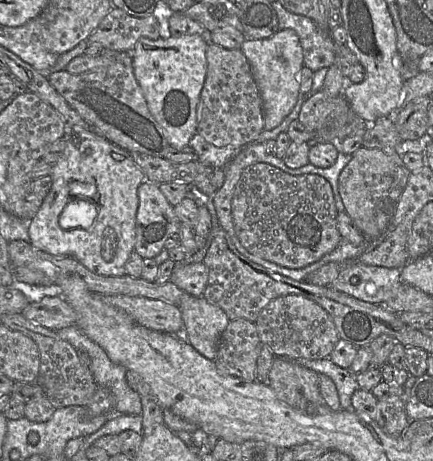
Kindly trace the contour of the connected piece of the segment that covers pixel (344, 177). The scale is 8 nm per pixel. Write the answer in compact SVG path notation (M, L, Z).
M361 147L352 154L351 160L339 175L338 189L346 213L367 239L377 239L386 231L396 204L407 185L410 173L399 151L385 153L380 149Z

